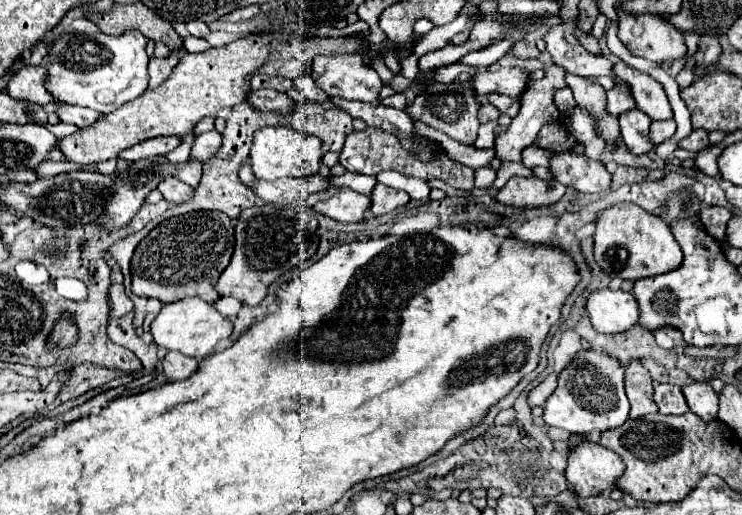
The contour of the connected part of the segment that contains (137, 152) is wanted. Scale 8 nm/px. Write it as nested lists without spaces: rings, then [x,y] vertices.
[[[158,136],[156,140],[144,140],[144,144],[136,144],[132,148],[126,148],[120,152],[120,158],[124,160],[140,160],[140,158],[152,158],[158,154],[168,154],[180,144],[178,136]]]

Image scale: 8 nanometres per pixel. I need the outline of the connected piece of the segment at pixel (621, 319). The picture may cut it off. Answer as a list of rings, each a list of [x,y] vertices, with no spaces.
[[[596,290],[586,304],[592,326],[604,334],[618,334],[634,328],[640,320],[636,298],[624,290]]]

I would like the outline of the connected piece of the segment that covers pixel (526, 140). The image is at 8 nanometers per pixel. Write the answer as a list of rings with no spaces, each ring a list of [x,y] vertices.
[[[552,64],[548,70],[546,70],[546,76],[542,80],[536,80],[534,84],[528,84],[528,92],[524,92],[524,96],[520,96],[520,112],[518,116],[512,120],[508,132],[504,132],[504,136],[498,136],[496,138],[496,158],[498,160],[514,160],[514,162],[520,162],[520,152],[530,146],[540,128],[544,124],[550,124],[550,122],[556,122],[558,120],[558,110],[556,110],[556,104],[554,104],[554,92],[560,90],[560,88],[566,88],[566,70],[562,66],[556,66]]]

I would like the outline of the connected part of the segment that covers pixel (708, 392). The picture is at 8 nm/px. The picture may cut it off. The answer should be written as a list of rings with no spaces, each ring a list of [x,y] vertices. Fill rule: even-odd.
[[[692,382],[682,386],[690,410],[700,416],[704,422],[718,418],[718,396],[708,382]]]

